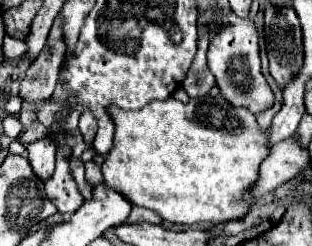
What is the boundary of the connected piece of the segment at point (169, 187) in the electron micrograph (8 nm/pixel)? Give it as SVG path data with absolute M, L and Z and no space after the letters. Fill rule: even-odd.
M203 96L203 98L191 98L187 104L175 100L175 98L167 98L163 102L151 102L141 110L119 110L119 108L111 108L109 114L113 116L115 122L115 140L113 140L113 148L111 152L105 156L103 162L103 176L105 176L105 184L115 188L117 192L121 192L129 202L149 208L153 212L157 212L163 220L167 222L175 222L175 224L197 224L197 222L209 222L209 224L225 224L231 220L241 220L249 208L255 204L255 198L249 194L249 188L257 182L259 178L259 164L267 158L269 150L271 150L271 142L267 138L267 128L261 128L255 120L255 116L249 110L235 110L227 100L223 100L221 96Z

